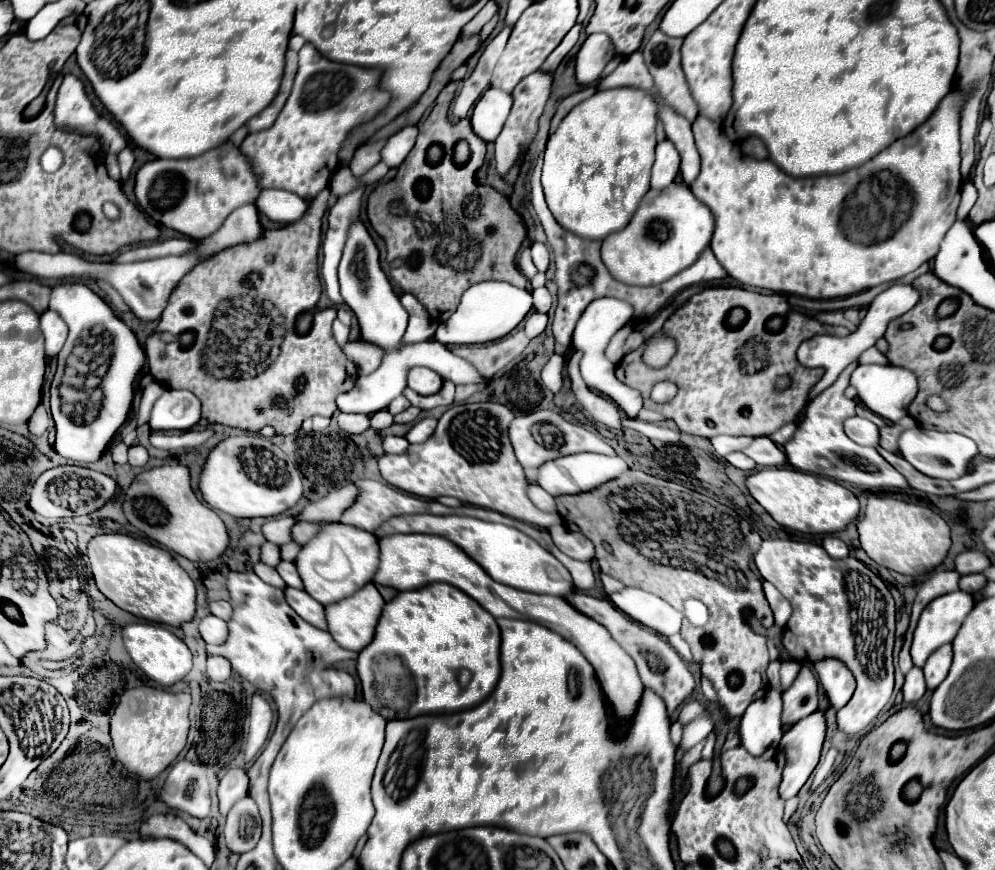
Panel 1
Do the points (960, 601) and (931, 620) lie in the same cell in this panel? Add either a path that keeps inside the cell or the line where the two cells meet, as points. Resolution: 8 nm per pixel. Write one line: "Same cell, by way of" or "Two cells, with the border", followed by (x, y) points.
Same cell, by way of (955, 611)

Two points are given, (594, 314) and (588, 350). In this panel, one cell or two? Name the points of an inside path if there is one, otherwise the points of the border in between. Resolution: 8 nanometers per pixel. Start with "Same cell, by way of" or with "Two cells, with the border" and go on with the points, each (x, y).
Same cell, by way of (587, 331)

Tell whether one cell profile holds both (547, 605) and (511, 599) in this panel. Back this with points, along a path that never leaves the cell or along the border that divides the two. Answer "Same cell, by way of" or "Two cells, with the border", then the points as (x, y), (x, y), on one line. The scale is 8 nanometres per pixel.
Same cell, by way of (530, 598)

